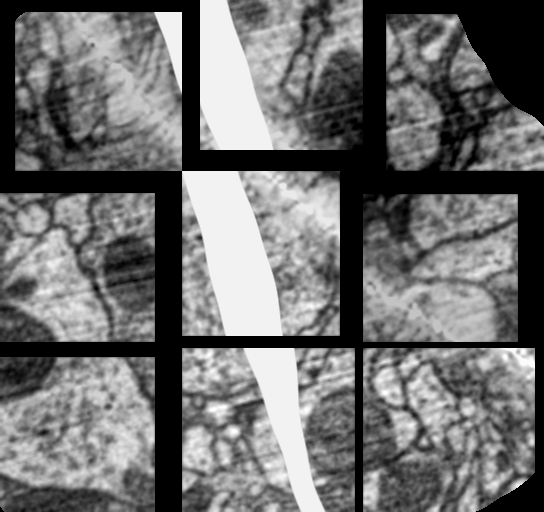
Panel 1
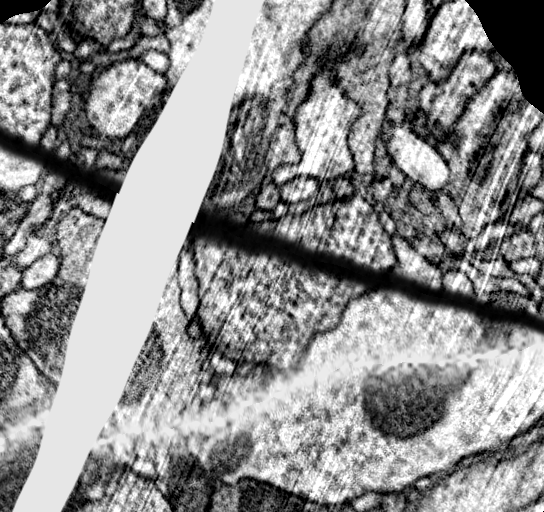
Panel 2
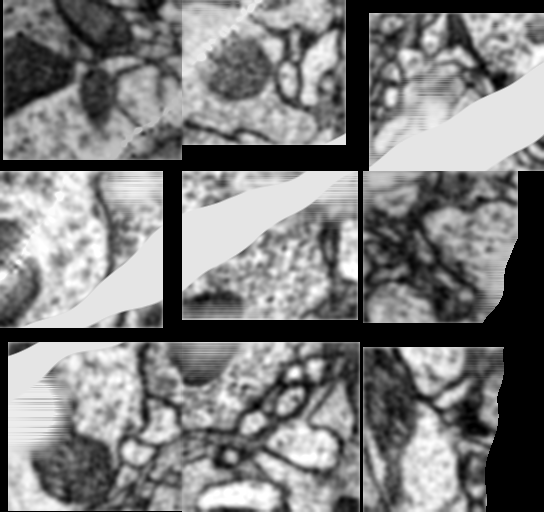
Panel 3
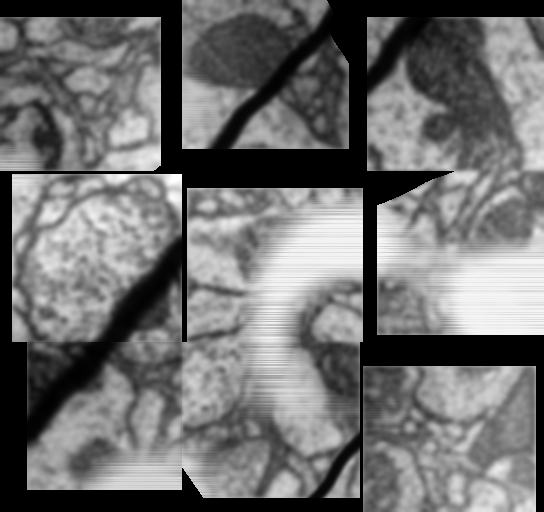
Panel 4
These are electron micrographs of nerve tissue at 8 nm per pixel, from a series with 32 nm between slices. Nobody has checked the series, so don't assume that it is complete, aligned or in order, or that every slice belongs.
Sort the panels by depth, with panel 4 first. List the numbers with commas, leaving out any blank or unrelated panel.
4, 1, 2, 3

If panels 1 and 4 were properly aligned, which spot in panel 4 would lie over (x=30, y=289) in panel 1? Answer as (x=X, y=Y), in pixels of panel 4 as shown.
(x=432, y=124)

